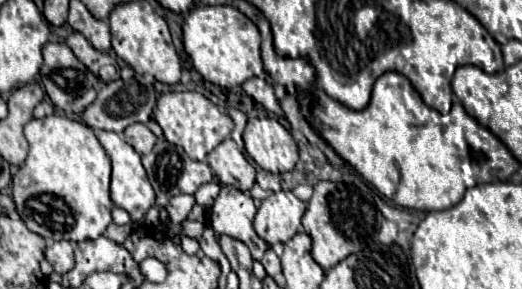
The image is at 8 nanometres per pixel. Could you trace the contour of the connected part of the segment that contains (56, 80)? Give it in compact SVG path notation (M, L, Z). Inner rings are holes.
M46 43L42 53L44 53L44 63L42 63L38 81L44 85L50 101L56 105L56 109L68 115L80 115L96 99L98 95L96 85L100 83L100 79L76 59L76 55L66 43Z

